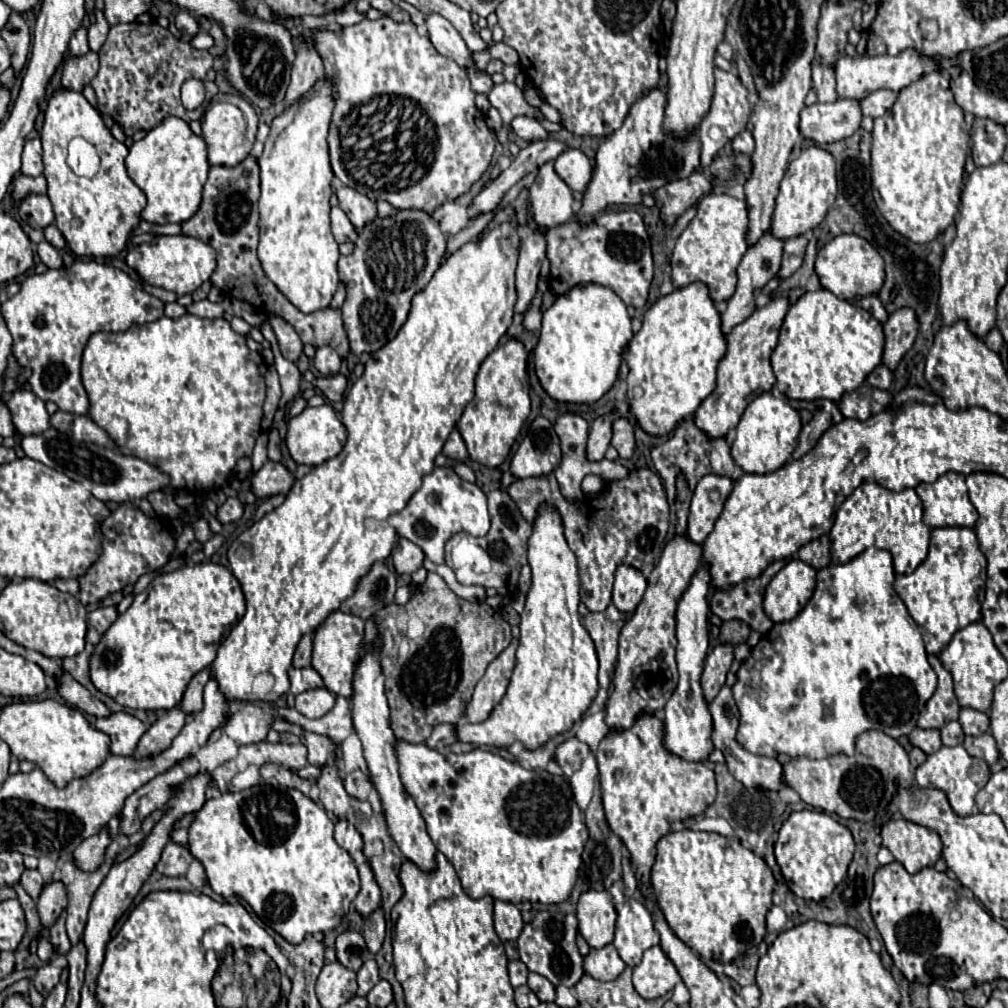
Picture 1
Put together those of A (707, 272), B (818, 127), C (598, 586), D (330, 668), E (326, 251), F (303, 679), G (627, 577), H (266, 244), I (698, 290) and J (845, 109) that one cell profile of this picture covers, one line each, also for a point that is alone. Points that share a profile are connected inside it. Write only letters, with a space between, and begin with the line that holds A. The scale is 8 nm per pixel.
A
B J
C
D
E H
F
G
I

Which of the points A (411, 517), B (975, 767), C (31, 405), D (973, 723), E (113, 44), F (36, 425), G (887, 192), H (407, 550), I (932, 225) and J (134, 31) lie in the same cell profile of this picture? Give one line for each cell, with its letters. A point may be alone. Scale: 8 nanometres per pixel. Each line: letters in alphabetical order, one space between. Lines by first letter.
A
B
C F
D
E J
G I
H

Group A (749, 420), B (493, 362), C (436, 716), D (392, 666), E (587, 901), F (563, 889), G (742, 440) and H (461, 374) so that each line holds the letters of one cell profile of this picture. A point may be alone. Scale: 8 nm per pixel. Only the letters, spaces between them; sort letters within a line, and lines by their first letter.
A G
B
C D
E
F
H

